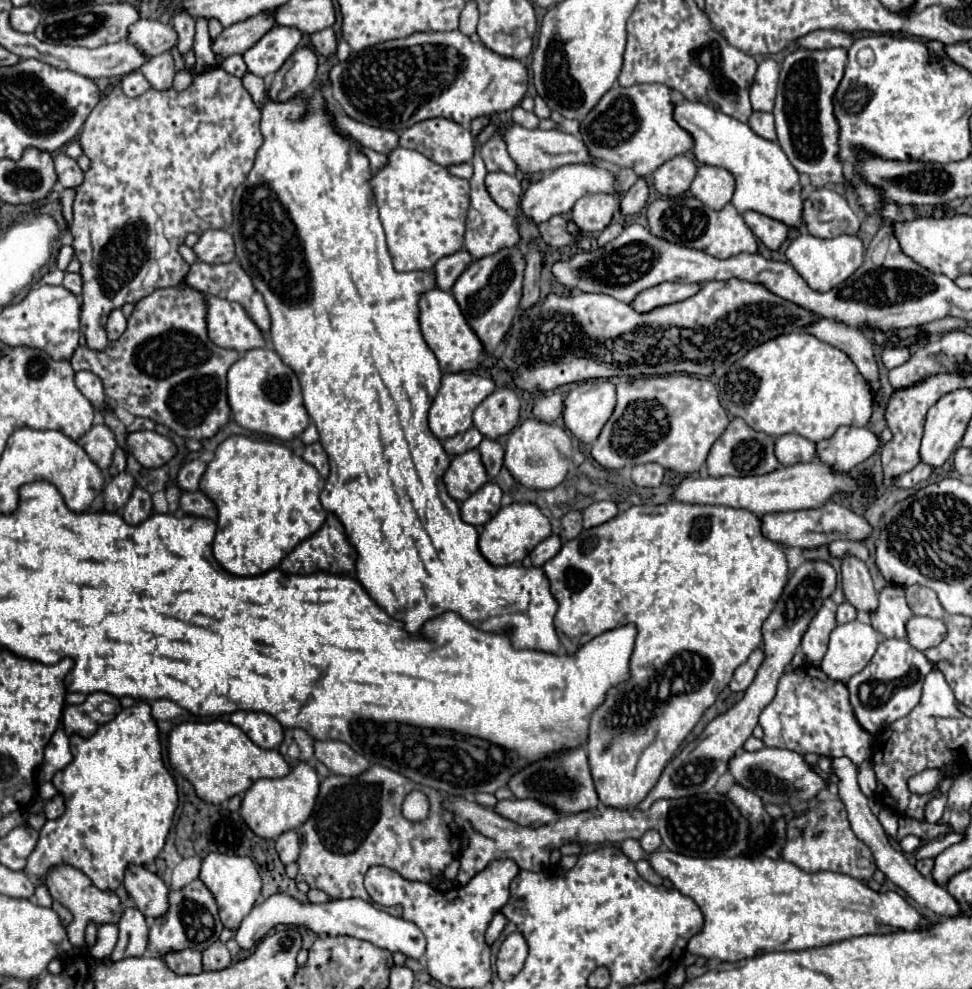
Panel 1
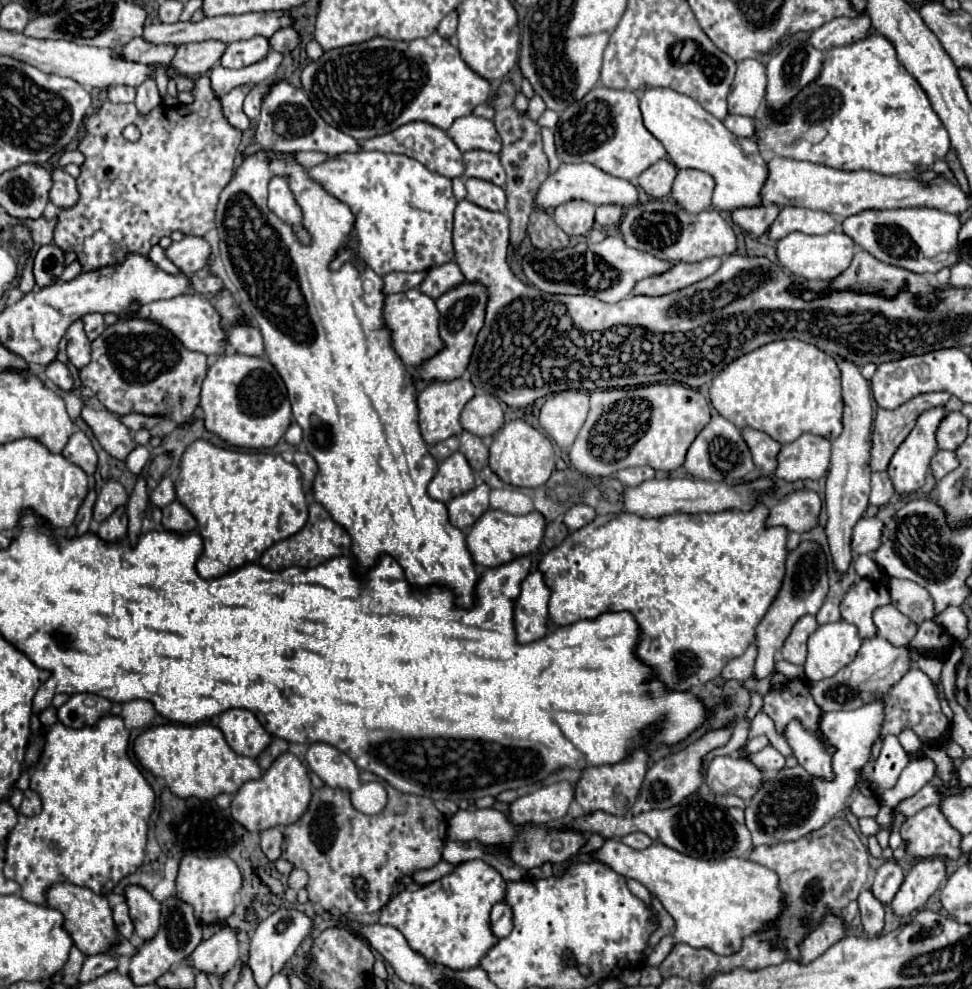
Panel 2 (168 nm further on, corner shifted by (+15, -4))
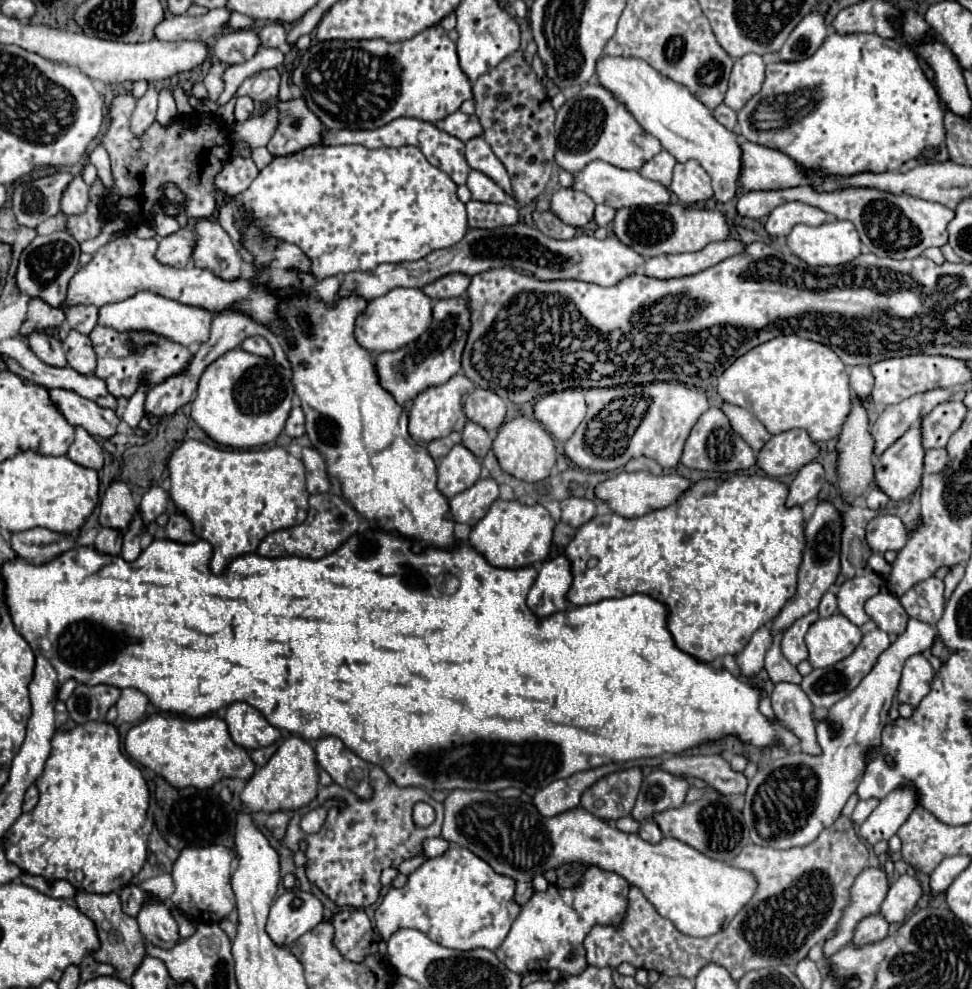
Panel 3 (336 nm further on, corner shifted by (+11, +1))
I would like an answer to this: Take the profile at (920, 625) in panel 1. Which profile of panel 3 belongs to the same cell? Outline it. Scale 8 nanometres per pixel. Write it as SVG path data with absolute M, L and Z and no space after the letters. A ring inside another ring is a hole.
M880 591L872 599L866 601L866 613L872 617L874 623L882 631L886 631L892 637L898 637L904 633L904 627L908 623L908 613L900 605L900 599L892 595L890 591Z

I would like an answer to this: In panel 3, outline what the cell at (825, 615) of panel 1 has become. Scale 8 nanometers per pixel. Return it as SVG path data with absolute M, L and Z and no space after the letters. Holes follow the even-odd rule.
M810 611L808 615L800 617L798 621L794 621L792 627L788 627L784 631L784 639L782 639L782 653L784 657L792 663L798 665L800 661L804 661L808 657L808 647L804 643L804 635L808 631L808 627L818 619L818 611Z

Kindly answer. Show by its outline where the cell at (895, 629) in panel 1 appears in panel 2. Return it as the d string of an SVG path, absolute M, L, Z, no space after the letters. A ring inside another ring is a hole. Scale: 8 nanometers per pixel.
M862 578L854 588L850 588L844 594L840 602L840 614L846 622L858 628L858 634L862 638L872 638L876 636L872 612L874 608L886 606L888 602L890 602L890 596L888 596L888 588L884 582Z

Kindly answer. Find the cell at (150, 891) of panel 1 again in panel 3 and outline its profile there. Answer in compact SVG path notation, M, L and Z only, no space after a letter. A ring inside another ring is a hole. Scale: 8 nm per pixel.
M152 897L148 899L140 913L138 913L138 925L140 925L140 933L144 935L144 939L152 945L164 947L164 949L172 949L178 941L178 925L170 915L170 909L164 901Z

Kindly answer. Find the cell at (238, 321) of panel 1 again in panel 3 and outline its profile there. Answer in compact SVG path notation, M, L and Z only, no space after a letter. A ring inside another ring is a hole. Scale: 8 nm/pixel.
M142 291L140 295L134 295L132 299L126 299L124 303L110 303L110 305L100 307L98 325L112 327L116 331L132 331L132 329L154 331L154 333L164 335L180 345L192 345L192 343L206 343L208 341L212 317L214 317L214 313L208 309L194 307L194 305L182 305L182 303L166 299L162 295Z

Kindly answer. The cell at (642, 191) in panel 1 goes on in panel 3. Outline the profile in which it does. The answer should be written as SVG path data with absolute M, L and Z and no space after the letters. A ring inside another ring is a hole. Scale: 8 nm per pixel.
M596 205L596 211L594 211L594 219L600 227L608 227L612 221L614 221L614 215L616 215L616 209L608 207L608 205Z

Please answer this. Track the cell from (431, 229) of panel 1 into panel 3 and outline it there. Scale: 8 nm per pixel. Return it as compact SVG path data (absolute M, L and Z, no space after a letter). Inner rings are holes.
M316 145L316 147L306 147L294 155L274 157L274 161L268 167L264 167L260 171L260 175L254 179L254 183L244 193L240 193L234 201L244 203L248 209L252 209L252 213L258 221L256 225L264 227L268 231L268 235L272 235L280 241L288 241L288 243L298 245L312 259L312 273L316 275L316 279L326 279L326 277L340 275L340 273L346 275L352 271L372 271L382 263L416 261L416 259L422 259L424 255L428 255L436 249L448 249L448 247L456 245L468 231L466 209L464 209L464 203L456 197L456 183L450 179L448 173L430 165L418 147L410 147L410 145L398 147L398 149L394 149L394 147L366 149L362 145Z

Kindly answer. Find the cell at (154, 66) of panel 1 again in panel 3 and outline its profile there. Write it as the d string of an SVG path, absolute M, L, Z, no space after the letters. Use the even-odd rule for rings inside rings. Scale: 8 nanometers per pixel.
M148 83L148 91L144 97L138 99L136 111L132 115L132 131L142 135L154 121L156 121L156 107L158 107L158 91L152 83Z

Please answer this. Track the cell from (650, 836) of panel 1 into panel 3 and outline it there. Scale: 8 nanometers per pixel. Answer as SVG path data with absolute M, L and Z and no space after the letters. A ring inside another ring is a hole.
M640 821L640 831L638 835L648 841L648 843L658 843L662 839L662 831L656 827L656 823L652 821Z

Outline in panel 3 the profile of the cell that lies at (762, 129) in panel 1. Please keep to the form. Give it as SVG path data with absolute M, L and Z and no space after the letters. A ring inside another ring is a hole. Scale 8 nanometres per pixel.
M720 105L720 107L716 107L712 113L714 113L714 117L716 117L724 127L728 127L728 129L736 129L736 127L738 127L738 115L736 115L736 111L732 111L728 105Z

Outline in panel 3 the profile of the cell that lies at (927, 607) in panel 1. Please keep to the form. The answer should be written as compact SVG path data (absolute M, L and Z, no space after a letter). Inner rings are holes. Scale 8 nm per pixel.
M930 577L900 597L906 613L922 623L934 625L944 613L944 581Z

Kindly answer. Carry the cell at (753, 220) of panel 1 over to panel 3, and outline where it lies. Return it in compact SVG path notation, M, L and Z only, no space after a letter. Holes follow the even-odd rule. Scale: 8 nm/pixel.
M790 187L790 189L780 189L780 191L746 191L740 199L738 199L738 215L742 217L750 217L750 219L762 219L766 215L770 215L778 205L788 203L788 201L796 201L800 199L802 203L820 207L822 211L826 211L828 215L834 215L836 219L846 219L852 221L858 229L860 241L868 247L870 253L880 255L880 257L892 257L892 259L914 259L920 257L924 253L924 249L928 247L944 247L948 243L948 223L954 219L954 211L940 205L940 203L930 203L930 201L922 201L910 195L890 195L886 191L878 191L878 189L844 189L844 191L834 191L834 193L816 193L812 187Z

